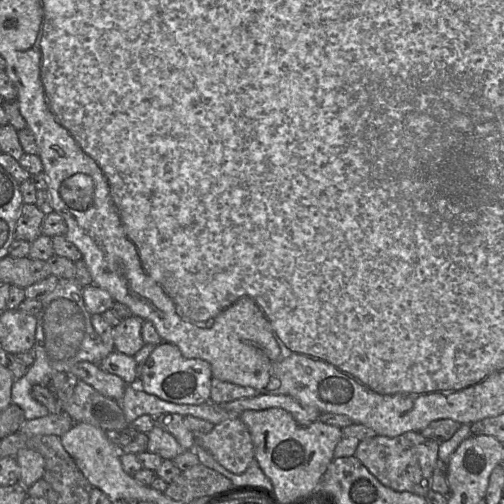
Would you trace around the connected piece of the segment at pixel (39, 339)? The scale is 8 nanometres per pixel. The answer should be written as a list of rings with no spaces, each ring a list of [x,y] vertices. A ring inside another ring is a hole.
[[[59,281],[56,288],[41,303],[41,310],[36,316],[34,363],[23,377],[15,379],[11,391],[12,403],[24,411],[26,420],[40,418],[50,413],[45,406],[32,397],[33,386],[44,385],[46,387],[52,374],[56,372],[70,373],[72,367],[82,361],[100,365],[109,355],[109,350],[93,327],[91,314],[84,302],[82,287],[75,281]]]

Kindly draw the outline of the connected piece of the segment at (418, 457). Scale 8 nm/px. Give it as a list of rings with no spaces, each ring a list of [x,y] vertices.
[[[409,431],[392,438],[375,435],[359,441],[354,456],[386,487],[426,497],[431,490],[438,449],[439,443],[434,439]]]

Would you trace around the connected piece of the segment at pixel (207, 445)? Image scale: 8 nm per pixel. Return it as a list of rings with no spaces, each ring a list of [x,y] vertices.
[[[238,416],[214,425],[209,433],[197,438],[197,444],[200,444],[219,464],[234,474],[244,473],[254,460],[254,444],[251,434]]]

